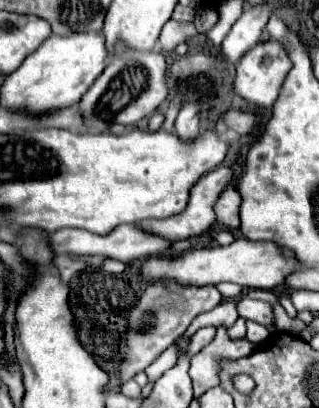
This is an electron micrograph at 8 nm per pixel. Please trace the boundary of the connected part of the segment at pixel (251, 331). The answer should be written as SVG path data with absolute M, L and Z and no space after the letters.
M247 320L246 327L246 338L250 340L250 342L254 342L254 344L260 344L262 340L266 340L266 338L270 336L270 332L268 332L262 324L258 324L258 322Z

